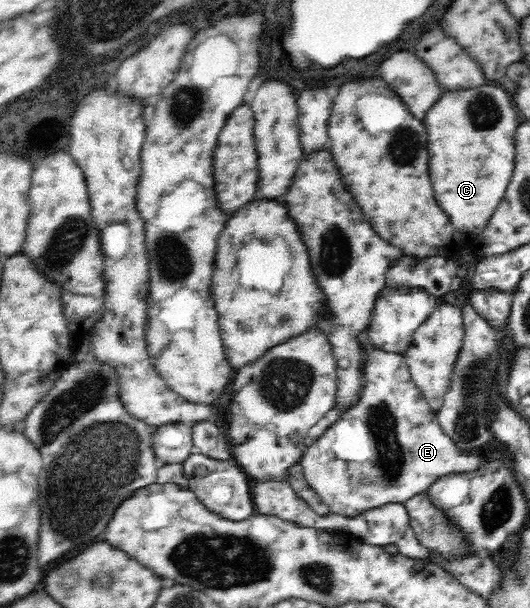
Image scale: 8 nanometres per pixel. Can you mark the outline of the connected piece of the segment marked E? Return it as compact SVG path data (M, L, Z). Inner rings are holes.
M366 329L358 332L357 340L364 356L365 387L360 402L345 410L303 451L301 465L308 485L315 490L330 509L330 513L357 517L367 510L388 503L405 503L409 498L428 492L440 478L479 470L484 455L464 455L462 450L440 426L437 414L432 411L412 381L406 360L400 354L388 353L366 341Z

